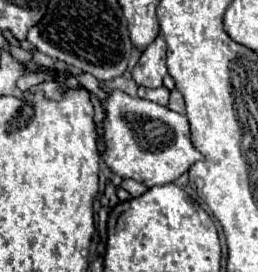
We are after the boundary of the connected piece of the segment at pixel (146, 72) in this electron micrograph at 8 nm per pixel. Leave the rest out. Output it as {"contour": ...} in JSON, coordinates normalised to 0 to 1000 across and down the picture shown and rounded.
{"contour":[[[616,125],[601,154],[578,162],[578,176],[547,199],[531,243],[516,250],[516,294],[531,301],[531,316],[562,316],[562,324],[632,316],[632,287],[647,279],[640,199],[647,199],[647,162]]]}

